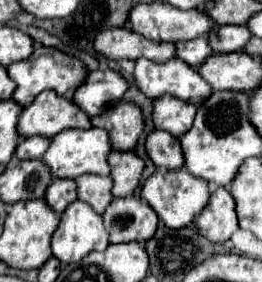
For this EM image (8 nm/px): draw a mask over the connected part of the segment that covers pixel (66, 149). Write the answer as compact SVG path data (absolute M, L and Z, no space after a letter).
M92 126L88 130L64 130L56 134L42 160L52 168L52 176L58 178L78 178L82 174L110 176L110 164L106 164L108 154L110 154L110 136L106 134L106 130Z

